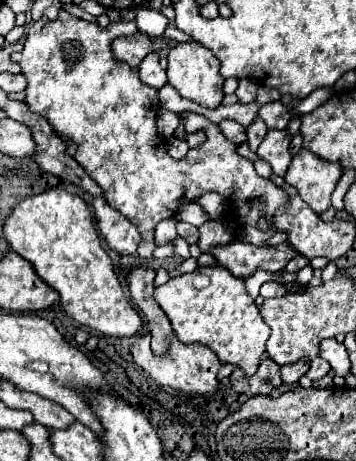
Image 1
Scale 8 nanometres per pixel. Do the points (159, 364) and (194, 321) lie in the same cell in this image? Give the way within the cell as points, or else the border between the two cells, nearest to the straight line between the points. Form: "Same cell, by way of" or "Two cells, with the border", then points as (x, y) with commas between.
Two cells, with the border (175, 336), (186, 345), (200, 344), (209, 347), (217, 355), (217, 358), (220, 360), (220, 363), (223, 364)

